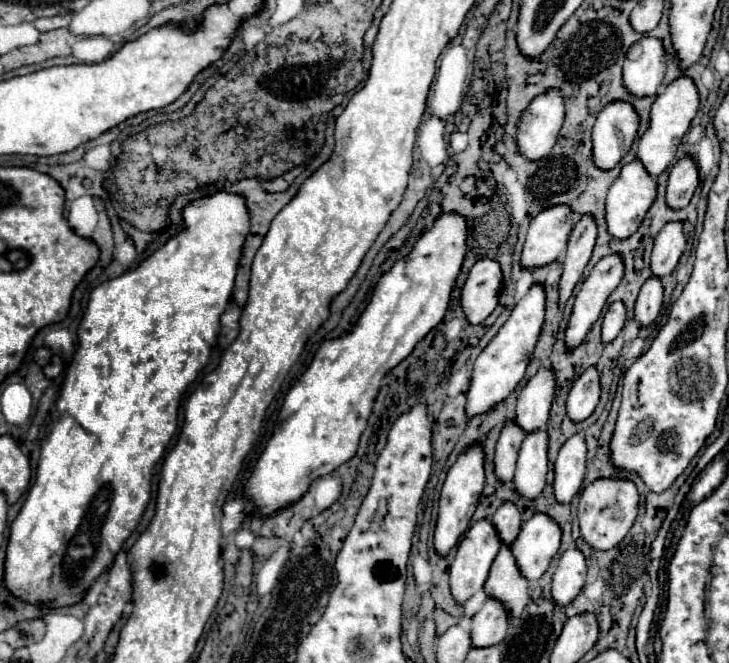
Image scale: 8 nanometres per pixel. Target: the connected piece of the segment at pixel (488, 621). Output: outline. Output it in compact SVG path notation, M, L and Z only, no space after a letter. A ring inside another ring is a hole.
M488 597L482 609L472 617L472 647L490 647L504 639L510 625L508 609L494 597Z

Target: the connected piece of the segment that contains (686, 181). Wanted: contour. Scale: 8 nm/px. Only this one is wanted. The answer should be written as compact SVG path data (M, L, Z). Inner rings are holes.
M690 155L682 157L670 171L666 201L670 207L686 207L692 199L694 189L698 187L698 167Z

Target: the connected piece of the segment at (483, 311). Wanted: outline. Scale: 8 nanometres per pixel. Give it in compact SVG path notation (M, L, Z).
M480 259L470 269L462 287L462 309L472 325L482 323L496 309L502 277L504 275L496 259Z

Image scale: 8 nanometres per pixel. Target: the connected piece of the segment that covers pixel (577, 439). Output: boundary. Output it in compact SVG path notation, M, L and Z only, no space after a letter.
M582 433L572 435L560 447L554 471L554 495L560 503L570 503L580 491L586 473L586 439Z

